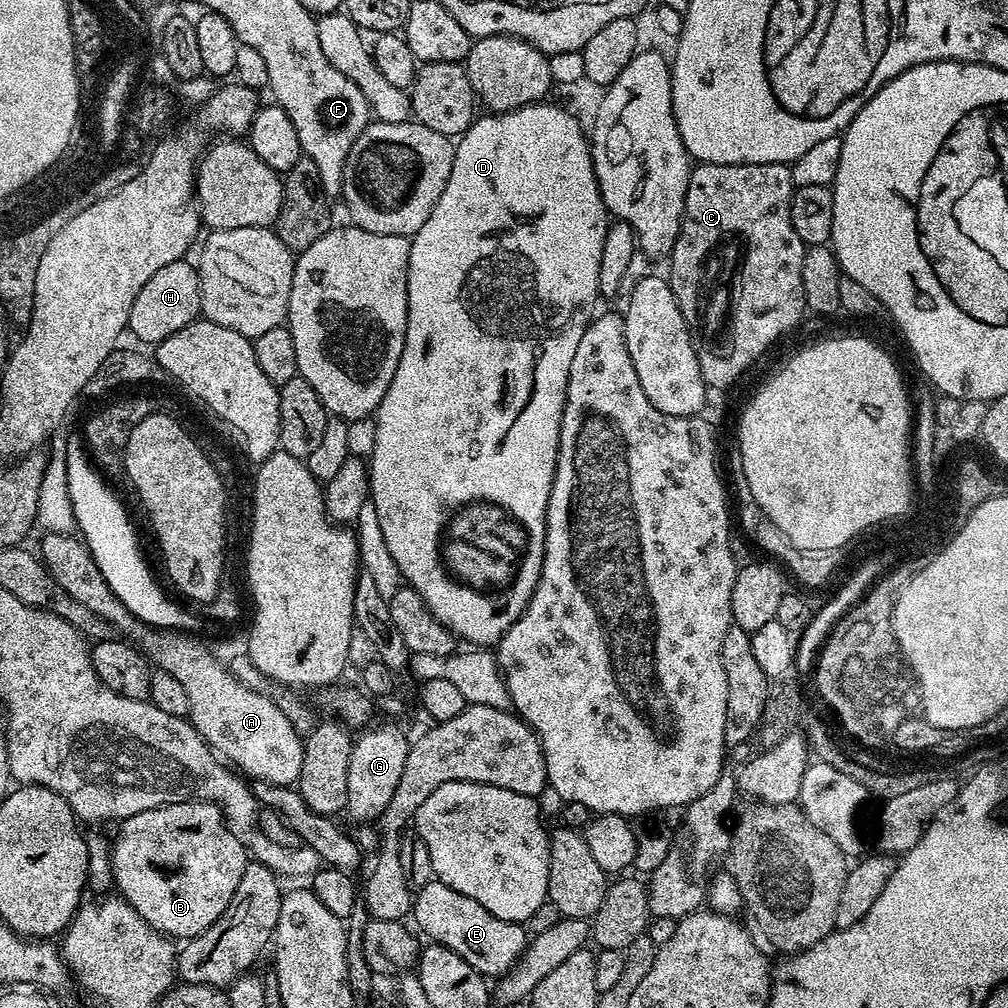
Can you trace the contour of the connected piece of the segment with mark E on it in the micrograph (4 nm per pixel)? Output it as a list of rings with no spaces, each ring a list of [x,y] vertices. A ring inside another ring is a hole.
[[[435,878],[415,893],[410,916],[416,919],[417,926],[429,936],[431,943],[454,950],[486,978],[499,978],[515,967],[530,941],[524,924],[490,914],[490,910],[478,906],[474,898],[450,890],[450,886]]]

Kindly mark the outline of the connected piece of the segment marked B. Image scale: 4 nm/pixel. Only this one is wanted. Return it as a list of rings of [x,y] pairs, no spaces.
[[[205,800],[178,802],[177,804],[167,804],[154,810],[142,810],[142,814],[134,814],[130,818],[123,820],[119,828],[120,833],[117,834],[116,841],[111,841],[110,844],[112,882],[115,891],[118,890],[124,895],[123,903],[127,907],[134,909],[155,932],[159,932],[162,936],[175,938],[180,942],[191,940],[192,937],[202,934],[210,926],[214,926],[214,922],[218,922],[218,918],[228,909],[230,902],[236,897],[238,882],[242,882],[242,874],[246,870],[248,863],[250,863],[248,851],[244,849],[242,842],[238,842],[238,838],[234,838],[229,822],[226,819],[225,809],[218,804],[211,804]]]

